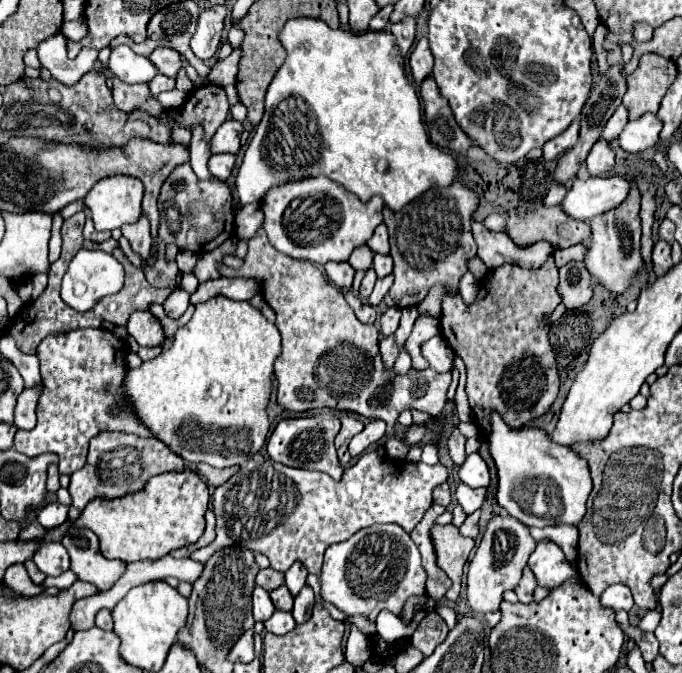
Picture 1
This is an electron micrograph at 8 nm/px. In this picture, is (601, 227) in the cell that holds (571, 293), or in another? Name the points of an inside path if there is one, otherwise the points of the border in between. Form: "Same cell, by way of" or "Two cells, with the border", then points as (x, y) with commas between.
Two cells, with the border (583, 262), (586, 265), (588, 272), (590, 272), (590, 274), (593, 276), (594, 282)

